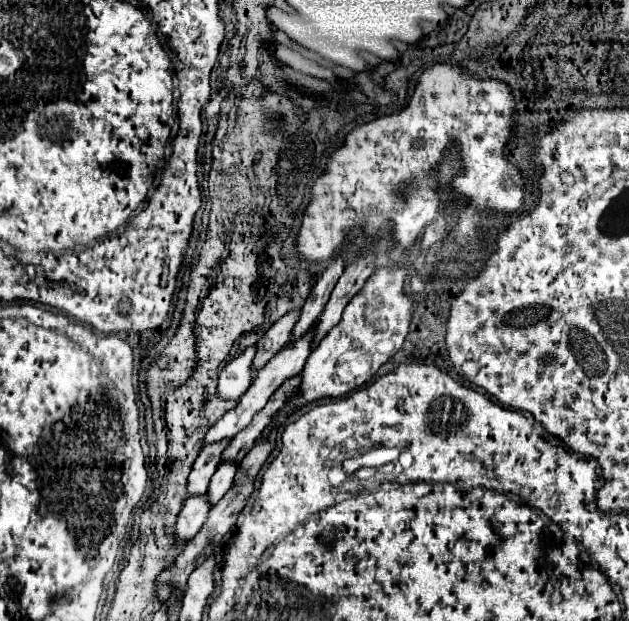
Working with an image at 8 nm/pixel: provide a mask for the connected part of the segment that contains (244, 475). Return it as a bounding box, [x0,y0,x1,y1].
[156,417,286,603]

